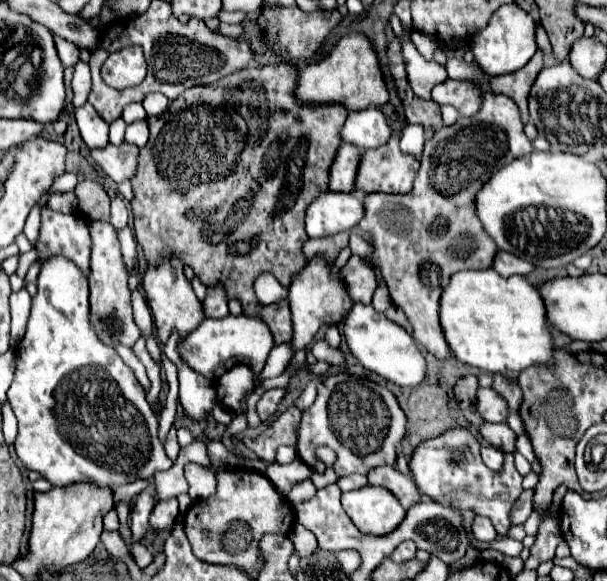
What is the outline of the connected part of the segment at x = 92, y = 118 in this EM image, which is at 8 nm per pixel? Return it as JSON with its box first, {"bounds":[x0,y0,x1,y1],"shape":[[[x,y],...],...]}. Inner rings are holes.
{"bounds":[75,104,109,148],"shape":[[[91,104],[77,108],[75,116],[81,136],[89,148],[101,148],[109,142],[109,124],[95,112],[95,108],[91,108]]]}

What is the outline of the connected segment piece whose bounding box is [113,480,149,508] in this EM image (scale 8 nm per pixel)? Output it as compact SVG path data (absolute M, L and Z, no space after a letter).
M135 480L133 484L119 486L119 488L113 492L113 502L115 502L113 508L117 508L119 502L127 502L127 504L131 504L131 502L137 498L137 494L139 494L147 484L149 484L149 480Z

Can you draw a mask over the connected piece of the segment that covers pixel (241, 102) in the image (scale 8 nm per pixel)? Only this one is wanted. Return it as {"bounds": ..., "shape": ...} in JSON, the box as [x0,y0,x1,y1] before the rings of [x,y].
{"bounds":[131,62,347,346],"shape":[[[283,62],[225,76],[219,80],[219,88],[193,86],[175,98],[161,116],[149,118],[151,136],[147,146],[141,148],[149,150],[149,154],[141,154],[139,172],[131,180],[135,192],[135,200],[131,202],[135,216],[133,228],[145,258],[153,264],[161,252],[173,252],[193,268],[195,276],[205,286],[221,280],[229,298],[237,296],[241,300],[247,316],[261,316],[273,334],[275,346],[289,342],[293,336],[289,300],[285,298],[273,306],[263,306],[253,292],[253,282],[257,274],[273,272],[287,288],[293,274],[305,266],[307,260],[301,252],[301,246],[307,240],[303,224],[305,208],[315,196],[327,190],[327,168],[341,144],[339,128],[347,118],[347,108],[343,104],[301,104],[295,96],[297,82],[299,68],[291,62]]]}

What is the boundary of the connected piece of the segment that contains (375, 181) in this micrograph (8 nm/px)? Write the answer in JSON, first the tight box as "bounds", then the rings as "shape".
{"bounds":[355,102,419,194],"shape":[[[387,102],[381,106],[381,112],[387,118],[387,124],[391,126],[391,138],[385,146],[379,146],[375,150],[365,150],[361,160],[359,160],[359,168],[357,168],[357,178],[355,178],[355,190],[363,190],[365,194],[371,192],[389,192],[389,194],[407,194],[413,188],[413,180],[417,176],[419,170],[419,160],[411,154],[403,154],[399,148],[399,140],[401,134],[407,126],[407,122],[397,114],[397,110]]]}

